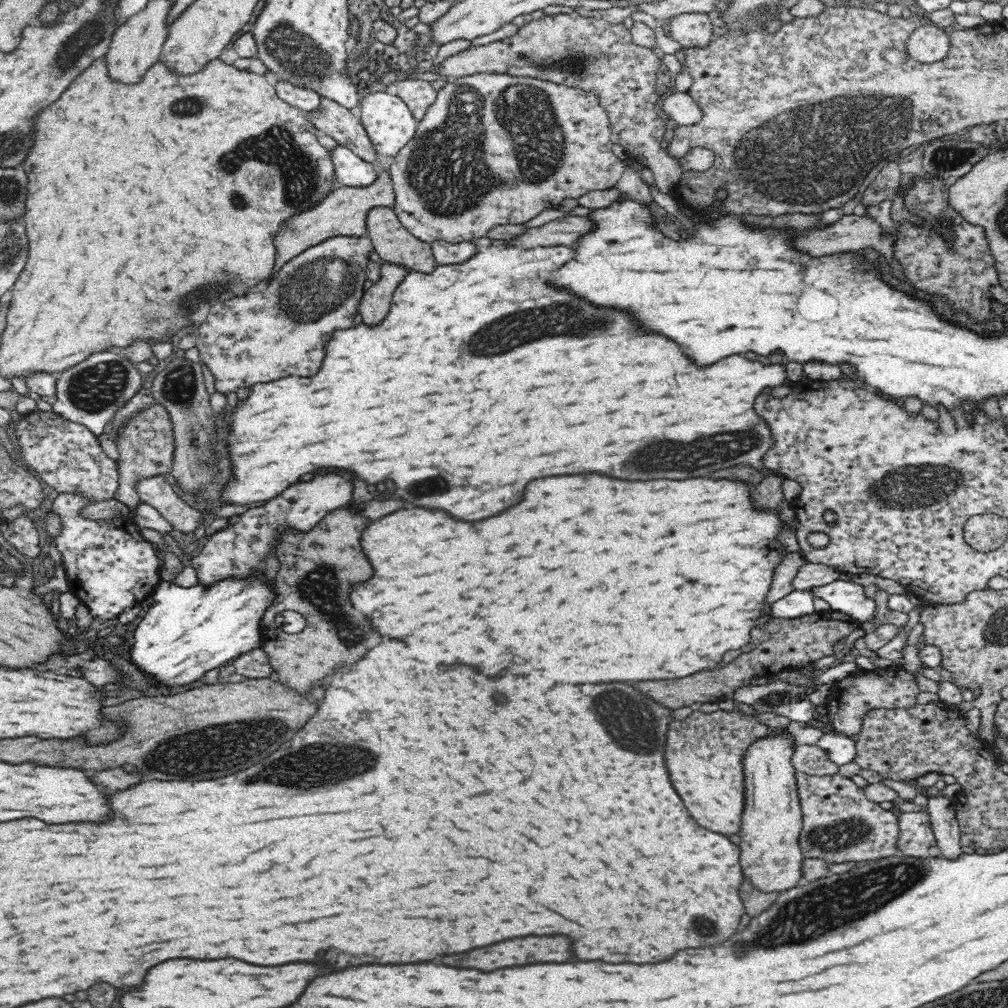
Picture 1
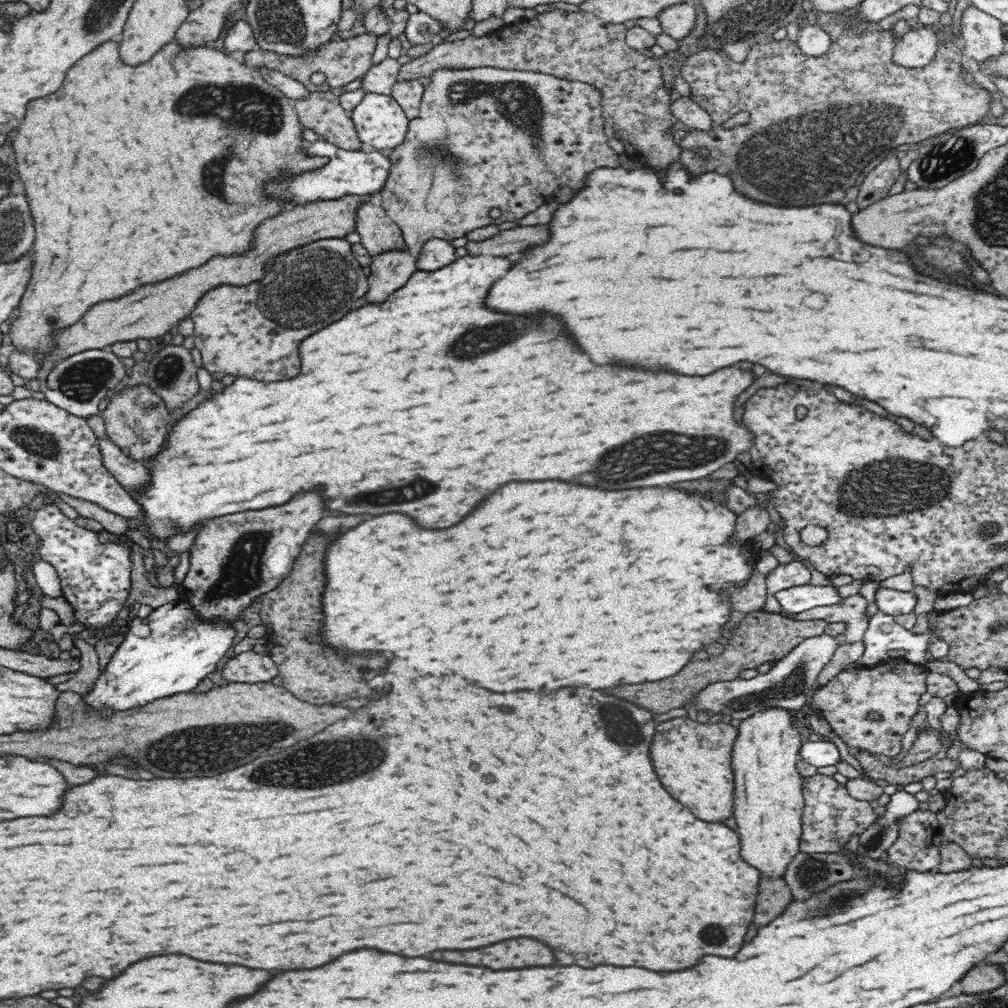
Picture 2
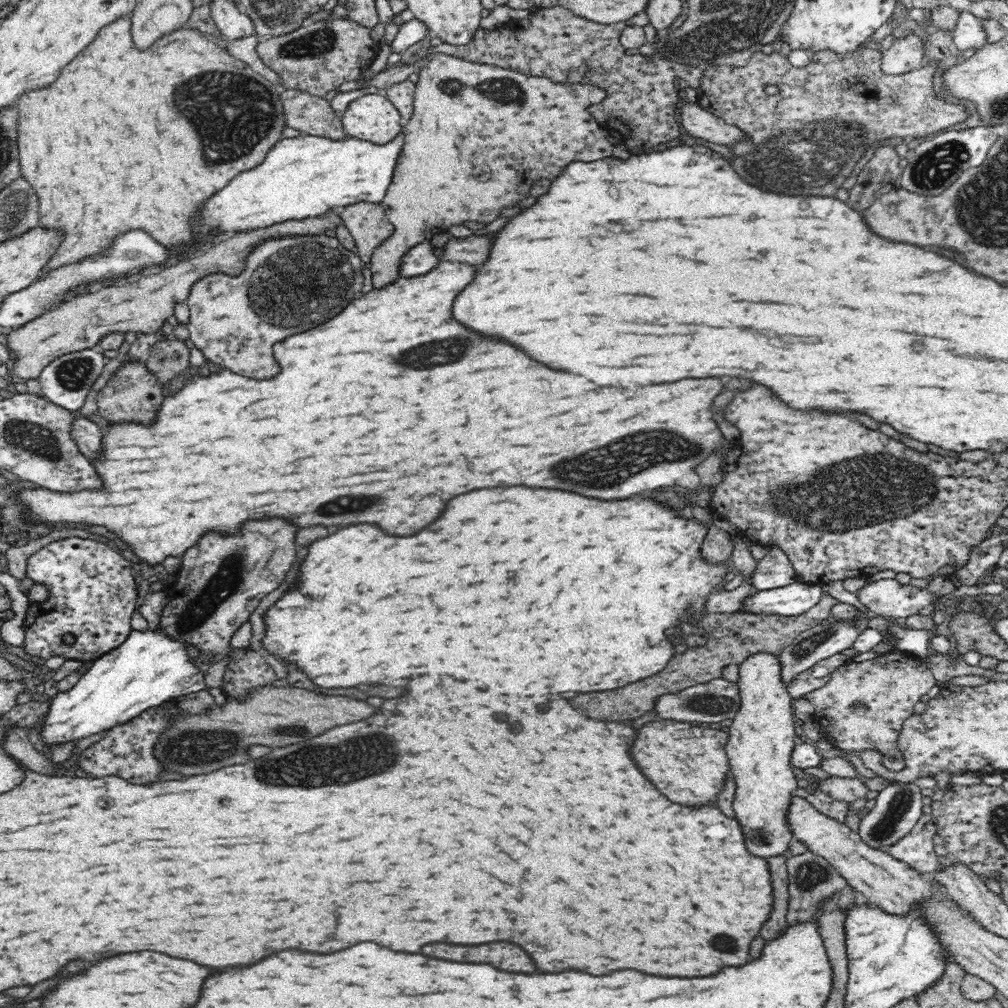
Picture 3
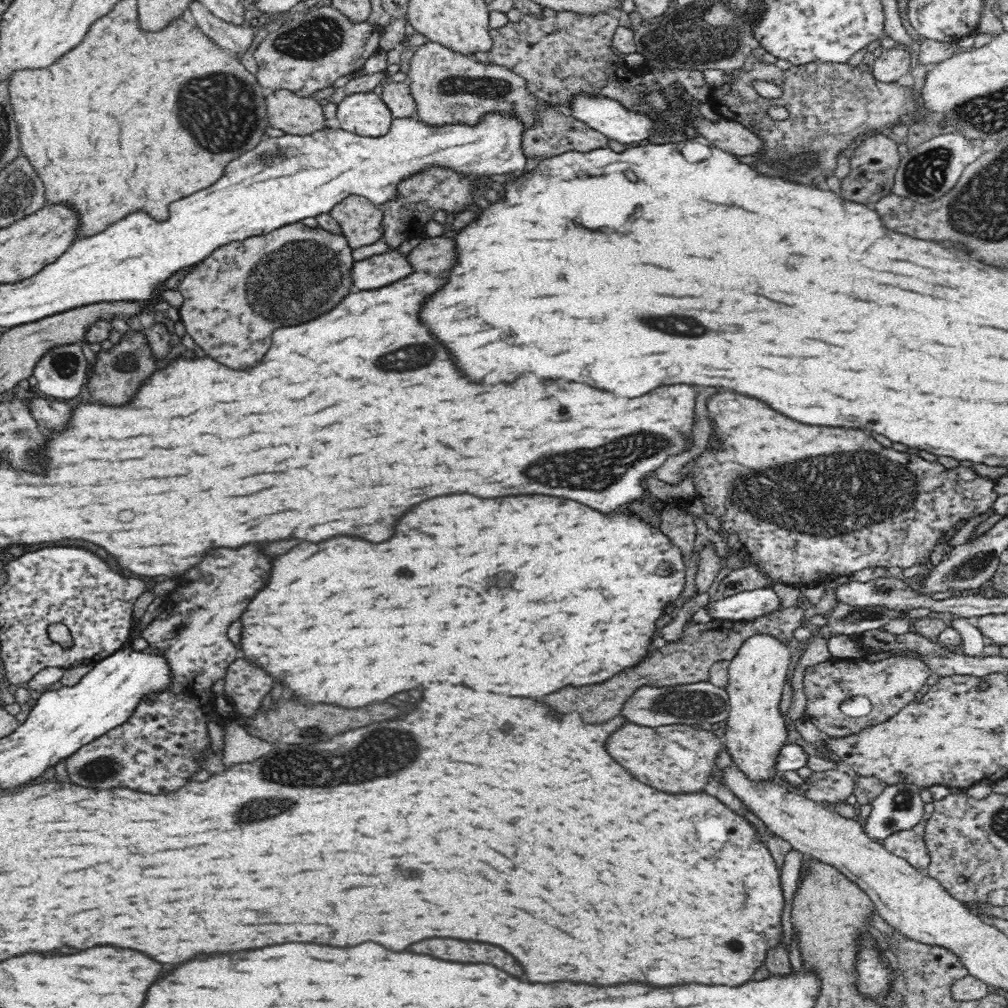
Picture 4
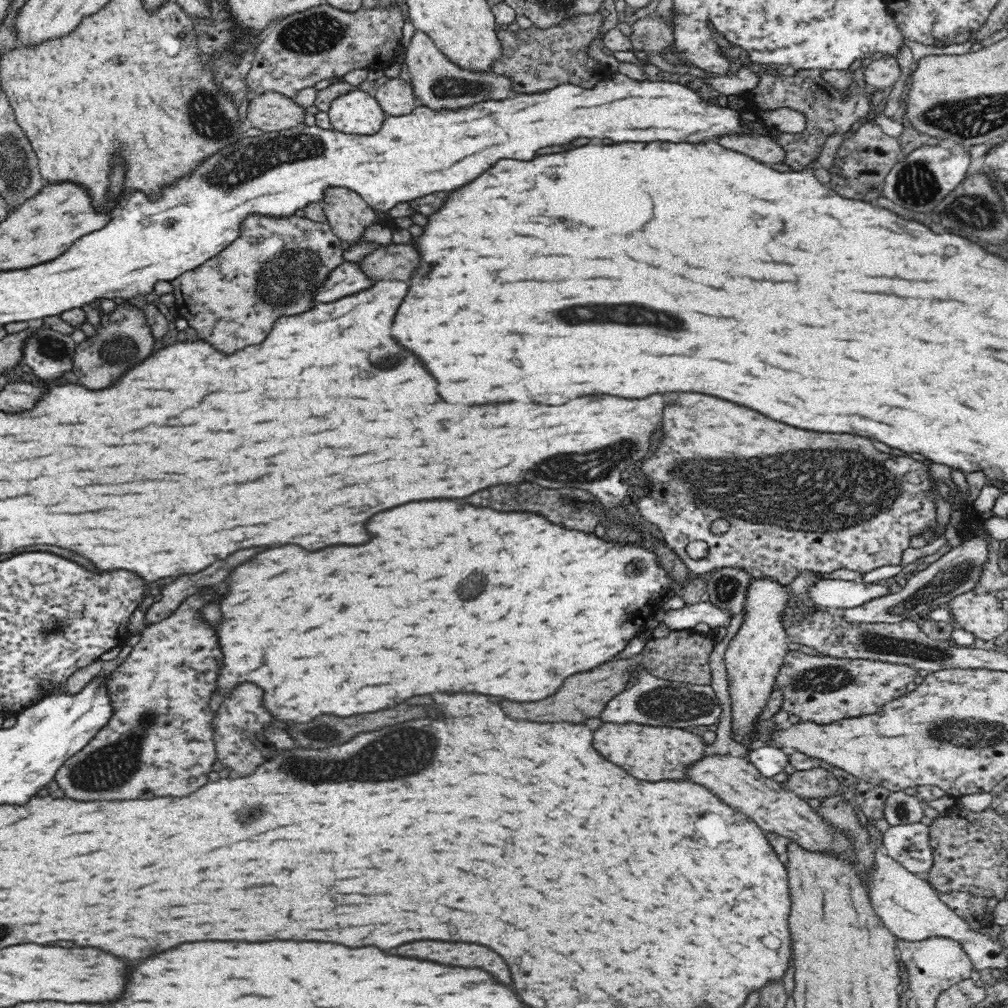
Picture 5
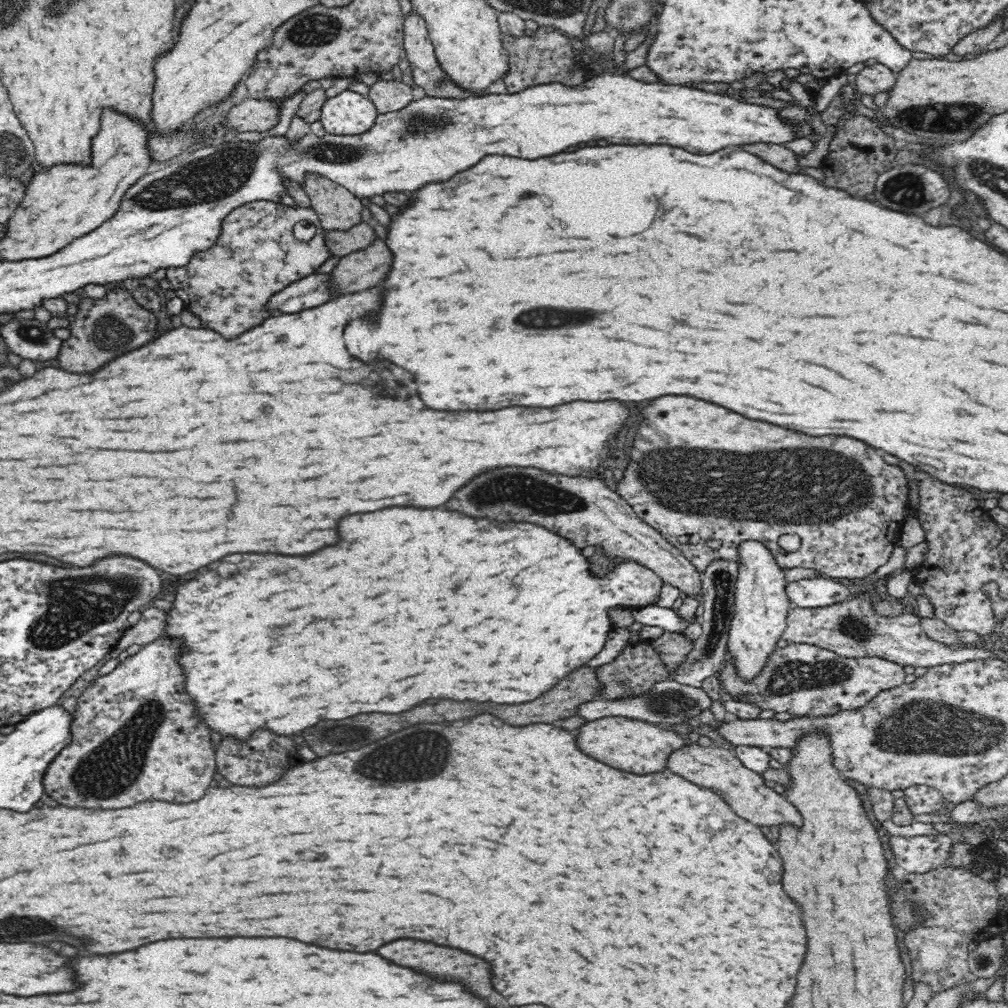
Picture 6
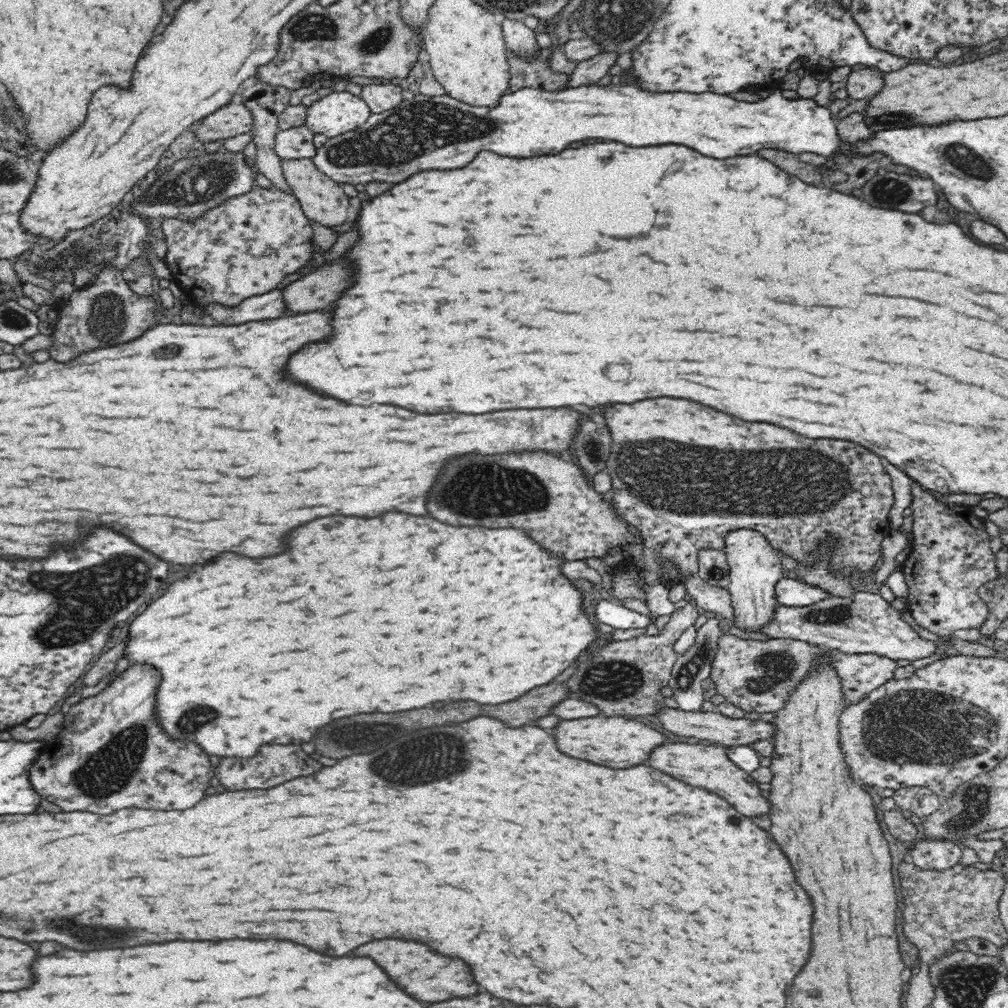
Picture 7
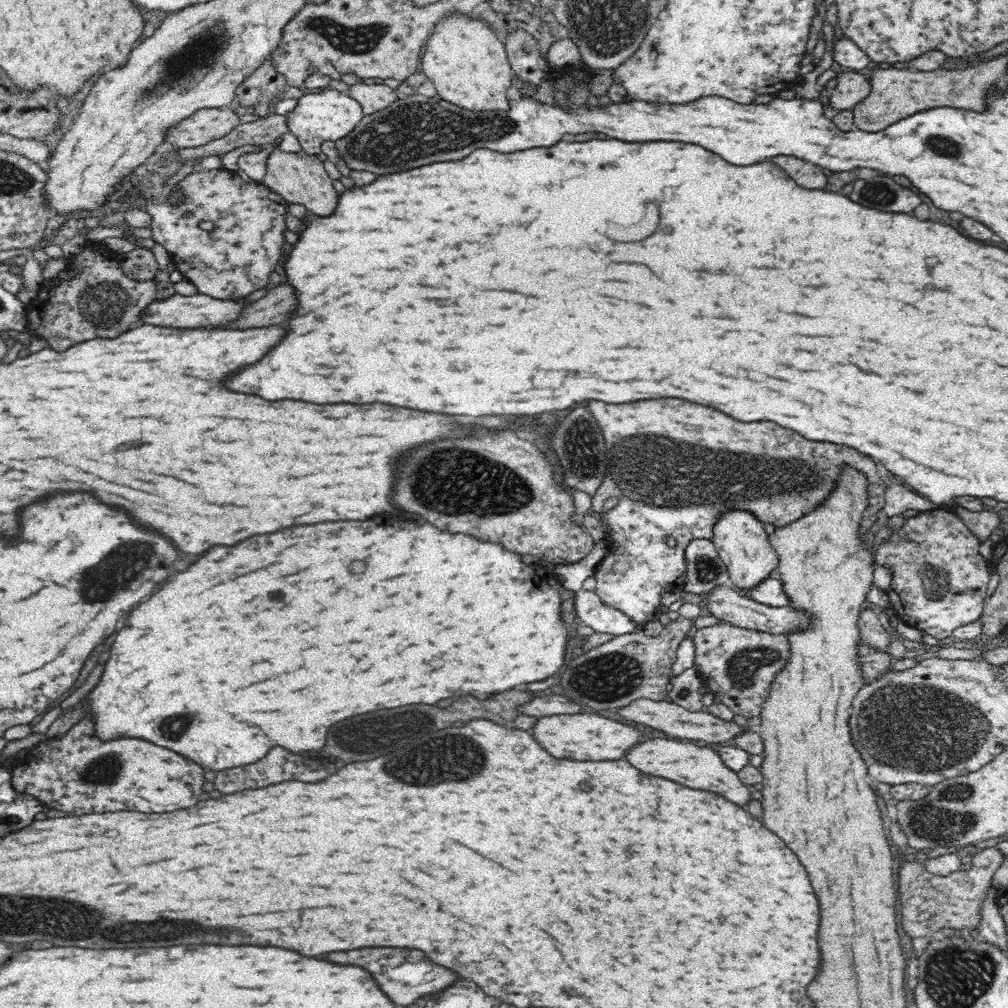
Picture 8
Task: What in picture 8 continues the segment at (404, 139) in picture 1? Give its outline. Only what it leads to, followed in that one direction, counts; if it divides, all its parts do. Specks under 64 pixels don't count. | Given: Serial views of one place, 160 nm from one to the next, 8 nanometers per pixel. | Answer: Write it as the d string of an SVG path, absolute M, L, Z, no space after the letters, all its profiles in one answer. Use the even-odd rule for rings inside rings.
M335 89L312 90L296 100L296 108L292 108L284 116L288 131L300 143L301 151L308 155L317 155L321 152L321 144L326 140L336 142L344 139L360 124L364 118L364 111L358 101L350 95L344 95Z

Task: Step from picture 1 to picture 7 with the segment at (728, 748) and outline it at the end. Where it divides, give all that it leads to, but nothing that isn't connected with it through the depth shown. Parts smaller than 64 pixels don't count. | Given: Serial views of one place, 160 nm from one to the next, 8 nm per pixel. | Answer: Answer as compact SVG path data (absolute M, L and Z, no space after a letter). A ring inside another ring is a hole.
M592 716L592 718L578 718L578 720L564 720L554 728L556 746L560 752L588 760L594 764L604 764L610 768L630 768L636 764L642 764L648 760L650 752L664 744L666 738L652 730L650 726L644 726L640 722L634 722L632 718L604 716Z

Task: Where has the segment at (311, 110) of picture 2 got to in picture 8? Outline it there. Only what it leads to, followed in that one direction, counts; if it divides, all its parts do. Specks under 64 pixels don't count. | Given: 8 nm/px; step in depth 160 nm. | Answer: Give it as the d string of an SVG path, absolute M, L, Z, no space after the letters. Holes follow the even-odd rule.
M232 106L202 109L170 127L164 141L176 150L195 148L230 135L239 125L240 120L232 111Z

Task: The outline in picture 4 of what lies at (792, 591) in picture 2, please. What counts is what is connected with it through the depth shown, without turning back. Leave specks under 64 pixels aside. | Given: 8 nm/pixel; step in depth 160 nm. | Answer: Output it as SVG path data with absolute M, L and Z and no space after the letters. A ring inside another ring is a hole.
M767 587L733 594L726 598L715 598L704 607L711 620L744 622L758 619L768 612L780 608L780 598Z

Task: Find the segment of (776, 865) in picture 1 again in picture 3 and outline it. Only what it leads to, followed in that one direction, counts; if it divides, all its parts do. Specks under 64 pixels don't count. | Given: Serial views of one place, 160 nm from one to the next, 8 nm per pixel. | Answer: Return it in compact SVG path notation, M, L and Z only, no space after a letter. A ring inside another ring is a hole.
M756 652L738 665L739 675L736 685L740 695L740 706L729 722L729 738L725 746L730 771L736 783L733 808L736 819L744 830L748 850L762 858L785 854L788 844L794 840L792 831L786 823L786 810L796 790L797 776L792 771L790 756L798 738L794 731L794 714L792 714L794 700L788 694L787 685L782 680L781 664L779 655L774 652Z

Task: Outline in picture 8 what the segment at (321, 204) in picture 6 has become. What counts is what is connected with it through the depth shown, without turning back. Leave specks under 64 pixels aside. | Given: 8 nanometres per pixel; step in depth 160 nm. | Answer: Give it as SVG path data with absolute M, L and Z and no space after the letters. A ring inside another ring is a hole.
M276 148L266 158L266 169L261 181L264 186L284 197L289 203L302 204L306 210L318 216L328 216L338 204L338 192L334 190L332 178L326 173L322 160L304 152L284 152Z

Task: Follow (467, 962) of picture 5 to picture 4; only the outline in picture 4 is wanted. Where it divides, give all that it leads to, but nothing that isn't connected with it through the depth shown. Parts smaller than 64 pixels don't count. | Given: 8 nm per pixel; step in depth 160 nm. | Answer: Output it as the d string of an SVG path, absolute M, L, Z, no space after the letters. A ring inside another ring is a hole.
M422 940L418 944L412 944L408 948L416 954L428 954L436 956L440 960L456 960L456 962L468 962L468 964L492 964L516 978L522 978L524 972L520 964L502 948L478 944L478 942L464 942L464 940Z

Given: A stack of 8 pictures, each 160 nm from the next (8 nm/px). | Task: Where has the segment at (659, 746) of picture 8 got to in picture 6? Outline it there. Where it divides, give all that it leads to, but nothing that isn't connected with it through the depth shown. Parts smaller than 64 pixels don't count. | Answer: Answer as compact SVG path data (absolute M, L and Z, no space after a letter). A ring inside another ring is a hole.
M684 746L674 750L668 758L668 770L674 774L690 780L692 784L710 788L718 793L738 816L746 818L758 826L780 826L780 824L794 824L800 826L800 813L790 801L784 799L774 789L764 785L761 773L754 772L736 758L730 749L712 746Z

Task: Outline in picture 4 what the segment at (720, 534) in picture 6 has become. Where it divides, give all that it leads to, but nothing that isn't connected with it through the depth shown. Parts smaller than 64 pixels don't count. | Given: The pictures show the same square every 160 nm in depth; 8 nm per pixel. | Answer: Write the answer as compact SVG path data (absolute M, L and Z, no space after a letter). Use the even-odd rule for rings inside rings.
M734 392L710 396L706 408L720 448L702 452L698 458L686 462L679 475L680 482L691 477L694 498L702 502L706 513L721 519L721 524L711 533L706 519L689 511L688 500L675 503L681 505L696 525L692 553L699 556L705 546L713 546L725 564L758 566L775 583L801 586L813 580L821 582L825 576L854 574L864 568L898 566L906 570L916 562L924 564L944 532L962 518L971 519L987 512L999 496L992 489L994 480L979 476L970 467L946 470L938 462L926 462L920 456L884 448L862 430L796 424L768 408L768 404Z

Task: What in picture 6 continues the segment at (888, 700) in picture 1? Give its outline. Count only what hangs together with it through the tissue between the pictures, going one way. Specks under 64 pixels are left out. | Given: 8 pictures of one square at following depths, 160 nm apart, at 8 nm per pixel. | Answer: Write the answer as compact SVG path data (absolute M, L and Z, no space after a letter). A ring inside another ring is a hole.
M788 643L785 647L776 647L776 650L768 656L766 665L752 680L744 680L738 675L738 669L729 655L726 656L722 665L724 665L724 670L718 672L718 681L720 681L724 692L732 698L736 696L738 701L752 703L760 707L760 710L789 712L798 718L804 716L823 717L844 710L854 710L854 708L868 704L878 692L905 684L904 670L900 664L880 657L844 658L833 651L806 643Z

